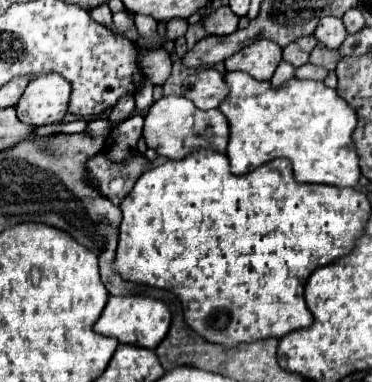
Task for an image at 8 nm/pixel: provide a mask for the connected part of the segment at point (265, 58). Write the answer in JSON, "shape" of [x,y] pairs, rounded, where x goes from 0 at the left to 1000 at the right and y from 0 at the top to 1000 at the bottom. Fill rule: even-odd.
{"shape":[[[688,105],[602,157],[608,183],[651,183],[688,209],[726,209],[758,157],[758,126],[726,105]]]}

